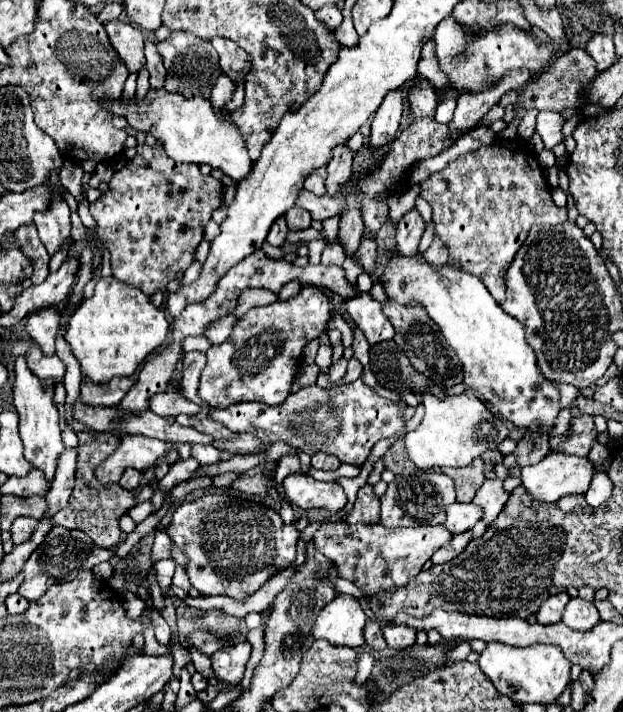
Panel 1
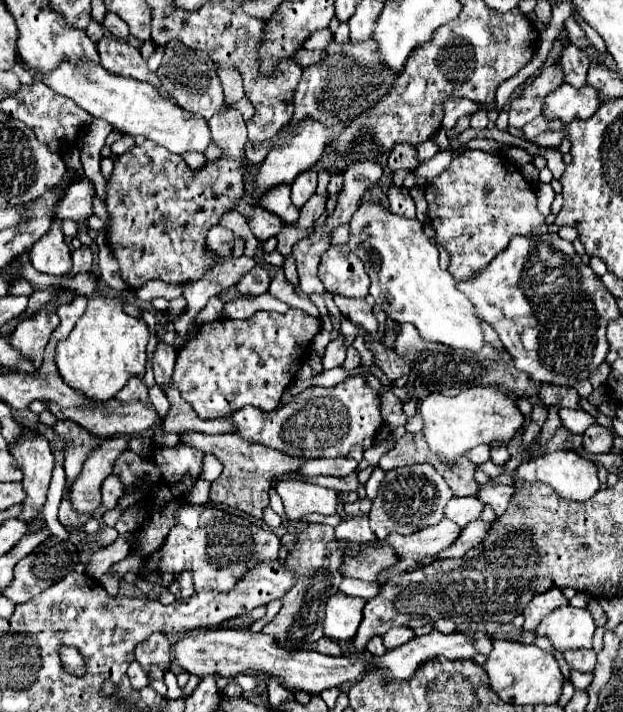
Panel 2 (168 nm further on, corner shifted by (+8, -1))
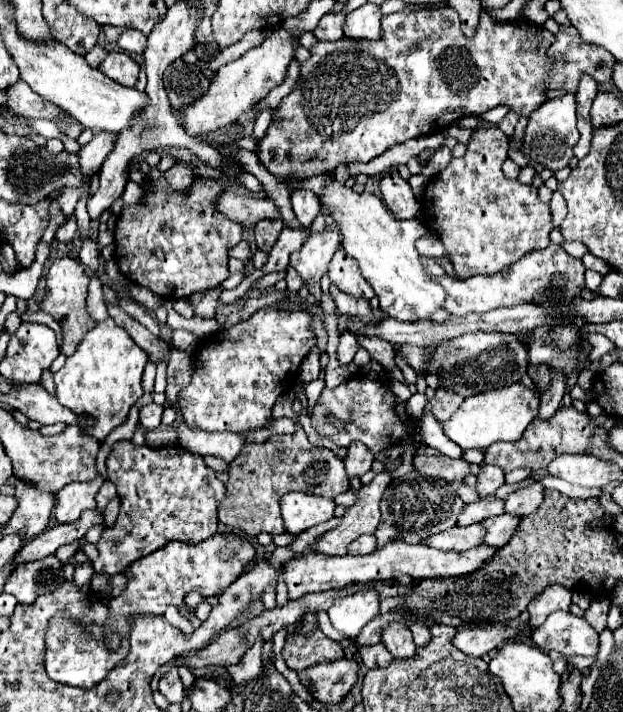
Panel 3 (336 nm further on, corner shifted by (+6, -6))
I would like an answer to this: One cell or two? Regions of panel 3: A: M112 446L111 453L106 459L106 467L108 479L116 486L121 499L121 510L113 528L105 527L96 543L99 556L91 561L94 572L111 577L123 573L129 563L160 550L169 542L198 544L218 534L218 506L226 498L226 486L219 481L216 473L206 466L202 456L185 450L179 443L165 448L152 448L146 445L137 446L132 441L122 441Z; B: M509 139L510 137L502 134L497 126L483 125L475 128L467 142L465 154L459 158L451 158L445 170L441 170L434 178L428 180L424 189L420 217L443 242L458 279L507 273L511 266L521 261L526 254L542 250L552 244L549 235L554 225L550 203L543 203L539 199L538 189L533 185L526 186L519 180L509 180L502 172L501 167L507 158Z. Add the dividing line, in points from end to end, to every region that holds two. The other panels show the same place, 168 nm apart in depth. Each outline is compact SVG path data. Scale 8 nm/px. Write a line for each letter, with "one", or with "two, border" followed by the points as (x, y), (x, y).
A: one
B: one

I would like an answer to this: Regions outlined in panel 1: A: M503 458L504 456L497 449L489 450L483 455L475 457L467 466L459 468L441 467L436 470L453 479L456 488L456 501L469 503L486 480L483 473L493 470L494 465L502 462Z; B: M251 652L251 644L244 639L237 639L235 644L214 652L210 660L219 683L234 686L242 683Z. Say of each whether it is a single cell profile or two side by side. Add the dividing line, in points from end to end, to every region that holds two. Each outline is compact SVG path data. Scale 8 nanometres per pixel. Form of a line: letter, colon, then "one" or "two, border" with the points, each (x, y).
A: one
B: one

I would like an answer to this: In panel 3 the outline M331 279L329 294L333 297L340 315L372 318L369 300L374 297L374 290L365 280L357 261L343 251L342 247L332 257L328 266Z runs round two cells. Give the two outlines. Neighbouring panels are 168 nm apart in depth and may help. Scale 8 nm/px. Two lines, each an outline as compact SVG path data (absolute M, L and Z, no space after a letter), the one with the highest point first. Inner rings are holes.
M338 247L329 262L328 276L331 282L345 294L368 301L374 297L374 290L362 275L357 261L345 253L342 247Z
M333 283L330 285L329 294L333 297L335 305L340 315L360 316L361 318L372 318L370 303L363 298L355 298L353 295L341 292L339 288Z

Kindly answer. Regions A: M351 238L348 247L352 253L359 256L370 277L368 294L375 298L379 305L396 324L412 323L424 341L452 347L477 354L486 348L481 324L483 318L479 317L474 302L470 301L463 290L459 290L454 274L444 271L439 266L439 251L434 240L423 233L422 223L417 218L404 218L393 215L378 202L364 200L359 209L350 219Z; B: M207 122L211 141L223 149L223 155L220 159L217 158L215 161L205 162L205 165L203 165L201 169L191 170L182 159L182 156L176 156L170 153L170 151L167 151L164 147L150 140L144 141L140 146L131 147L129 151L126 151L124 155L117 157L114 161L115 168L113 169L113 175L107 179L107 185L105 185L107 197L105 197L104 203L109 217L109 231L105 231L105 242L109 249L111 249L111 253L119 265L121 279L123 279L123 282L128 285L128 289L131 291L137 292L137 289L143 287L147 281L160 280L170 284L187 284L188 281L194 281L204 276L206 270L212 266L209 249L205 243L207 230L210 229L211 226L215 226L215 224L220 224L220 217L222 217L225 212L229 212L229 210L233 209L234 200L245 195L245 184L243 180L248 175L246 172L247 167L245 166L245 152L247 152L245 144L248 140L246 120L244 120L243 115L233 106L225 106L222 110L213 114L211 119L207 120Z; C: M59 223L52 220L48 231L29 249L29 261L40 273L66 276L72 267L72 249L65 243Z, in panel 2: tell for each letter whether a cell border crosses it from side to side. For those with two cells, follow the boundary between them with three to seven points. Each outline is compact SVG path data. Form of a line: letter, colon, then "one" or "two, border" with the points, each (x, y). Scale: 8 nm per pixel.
A: one
B: one
C: one

